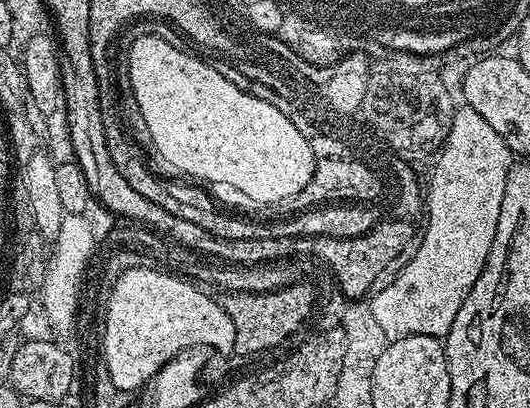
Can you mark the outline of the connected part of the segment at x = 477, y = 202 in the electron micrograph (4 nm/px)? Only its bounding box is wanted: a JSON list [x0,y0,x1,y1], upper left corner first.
[372,107,512,338]

